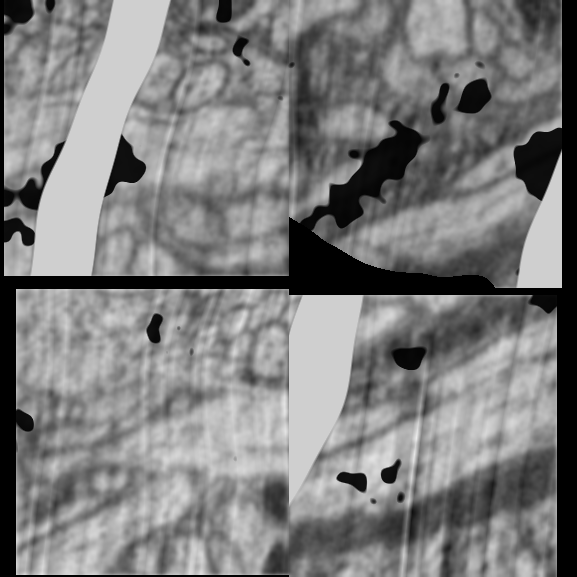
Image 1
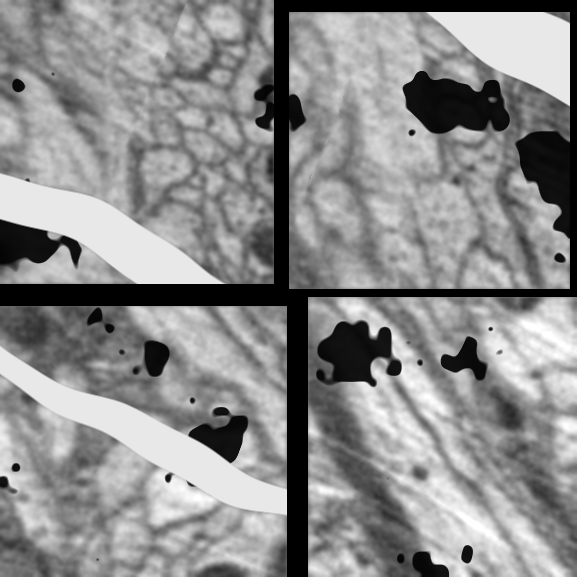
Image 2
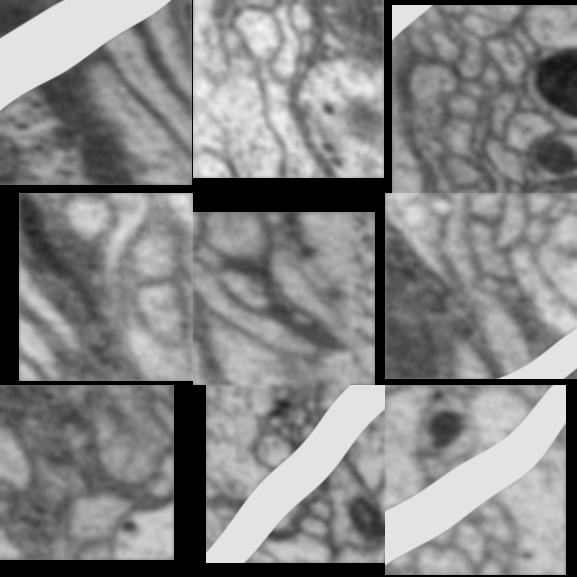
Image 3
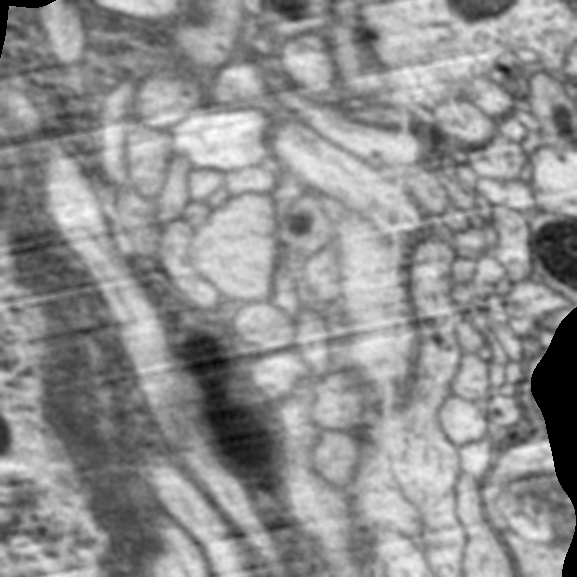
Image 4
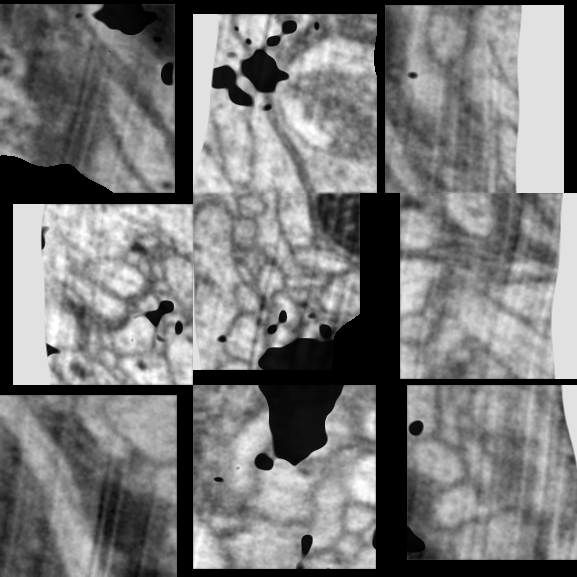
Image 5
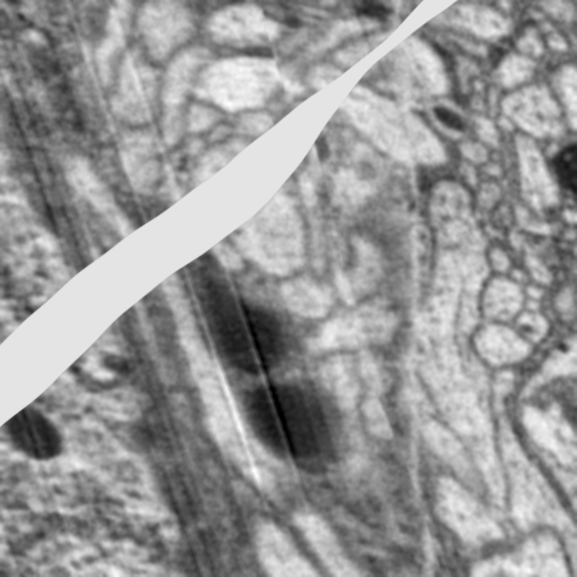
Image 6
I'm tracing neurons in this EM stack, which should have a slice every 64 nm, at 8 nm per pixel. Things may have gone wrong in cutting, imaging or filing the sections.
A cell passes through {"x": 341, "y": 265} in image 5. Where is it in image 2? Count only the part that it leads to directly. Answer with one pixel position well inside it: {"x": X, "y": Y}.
{"x": 244, "y": 211}

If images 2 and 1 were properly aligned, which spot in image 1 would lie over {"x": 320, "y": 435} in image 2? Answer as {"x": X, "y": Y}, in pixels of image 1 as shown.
{"x": 385, "y": 541}

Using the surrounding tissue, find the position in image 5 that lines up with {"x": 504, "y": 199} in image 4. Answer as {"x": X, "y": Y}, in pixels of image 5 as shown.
{"x": 140, "y": 379}

